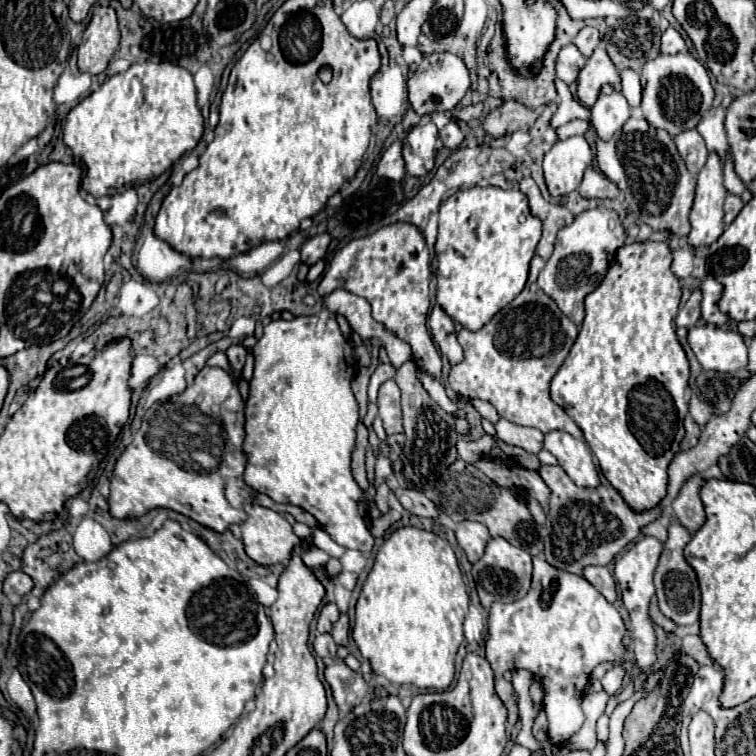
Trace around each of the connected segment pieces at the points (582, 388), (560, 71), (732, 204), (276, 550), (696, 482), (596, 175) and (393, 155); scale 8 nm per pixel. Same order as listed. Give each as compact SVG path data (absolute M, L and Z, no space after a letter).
M667 232L665 240L633 242L633 244L625 244L623 248L619 248L619 252L615 252L615 256L611 256L607 276L601 280L599 288L595 288L591 294L585 296L585 320L581 324L579 336L577 336L569 356L565 358L563 366L559 368L559 372L551 380L551 398L553 398L553 402L557 402L575 420L575 424L583 430L585 442L589 444L589 448L597 456L601 472L605 474L605 478L611 482L611 486L623 496L623 500L633 510L649 510L667 494L665 492L667 490L667 466L673 460L673 456L677 454L679 444L681 444L683 434L685 434L683 420L685 420L685 414L687 414L685 388L689 384L689 362L687 362L685 350L679 344L677 334L675 334L675 322L673 320L677 316L677 308L679 308L679 300L681 300L681 286L679 286L679 278L671 270L671 262L673 262L673 252L671 252L671 234L669 232Z
M567 44L557 56L556 76L567 85L575 84L583 64L587 64L587 58L577 50L575 44Z
M727 192L727 198L725 198L725 218L723 218L725 226L729 226L737 218L741 208L743 208L743 200L739 196Z
M255 502L245 504L247 520L241 524L241 540L251 560L263 566L287 564L291 550L301 542L291 524L277 512Z
M699 476L689 478L679 496L673 500L673 512L679 524L683 524L683 528L687 528L691 534L695 534L701 524L705 522L705 512L703 512L703 504L699 498L699 488L701 488L703 480Z
M589 166L585 170L585 176L583 176L583 182L579 186L579 194L583 198L617 198L619 196L619 188L607 180L599 170L595 170L593 166Z
M401 140L393 142L383 152L375 174L381 176L381 178L389 178L389 180L401 180L405 176L405 164L403 164L403 158L401 158Z

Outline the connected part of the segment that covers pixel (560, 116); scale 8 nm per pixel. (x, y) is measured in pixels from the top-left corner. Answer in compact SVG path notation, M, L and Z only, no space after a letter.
M559 82L557 84L557 90L559 90L559 108L551 120L551 126L553 128L559 128L575 118L581 118L581 120L591 120L591 110L583 104L579 104L579 100L569 92L569 88Z

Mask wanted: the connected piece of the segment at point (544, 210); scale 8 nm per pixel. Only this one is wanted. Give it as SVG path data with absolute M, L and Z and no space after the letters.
M531 176L523 178L519 182L519 188L529 198L531 214L537 216L543 222L543 236L537 244L537 254L543 260L547 260L553 252L557 232L573 222L573 214L565 206L557 206L557 204L551 204L547 200L543 200L543 196L541 196L541 192L539 192L539 188L537 188L537 184Z

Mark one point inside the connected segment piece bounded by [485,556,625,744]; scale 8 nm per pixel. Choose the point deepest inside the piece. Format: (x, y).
(563, 628)

